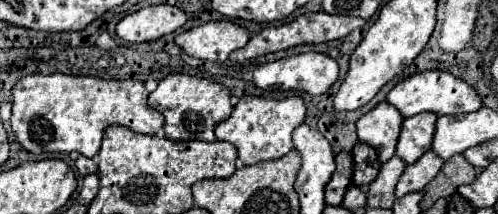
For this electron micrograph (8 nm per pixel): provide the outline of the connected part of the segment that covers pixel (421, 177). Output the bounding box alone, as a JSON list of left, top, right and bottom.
[395,150,443,198]

